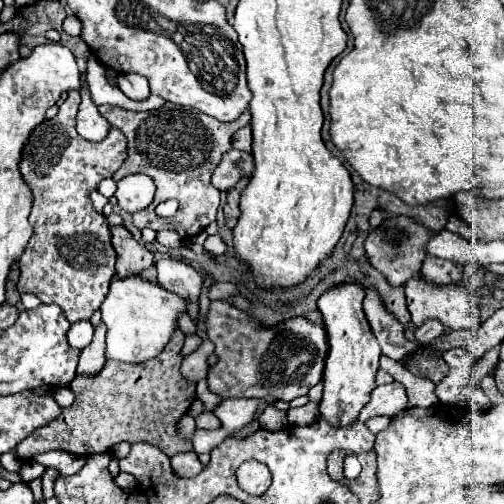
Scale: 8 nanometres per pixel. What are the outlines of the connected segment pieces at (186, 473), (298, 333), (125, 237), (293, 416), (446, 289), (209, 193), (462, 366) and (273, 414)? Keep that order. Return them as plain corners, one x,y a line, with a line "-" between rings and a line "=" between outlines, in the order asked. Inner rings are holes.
184,452
184,454
176,454
172,458
172,470
182,478
192,478
192,476
200,474
202,464
200,464
196,452
=
216,300
210,304
206,316
206,332
216,346
216,356
220,358
218,364
208,370
210,390
218,392
222,398
244,398
244,392
256,392
248,398
272,396
290,402
296,396
304,396
322,380
328,356
324,324
310,324
306,318
292,318
274,328
262,328
242,310
224,300
=
110,226
112,246
116,250
116,276
118,280
140,274
144,268
154,264
154,256
150,250
140,246
124,226
=
308,402
300,408
288,410
288,422
290,426
308,426
318,420
318,406
314,402
=
420,276
412,278
406,284
406,300
408,310
412,314
412,322
422,326
426,320
440,320
446,330
478,330
480,328
480,314
478,314
478,298
472,296
466,286
442,286
434,288
434,284
426,284
=
166,102
160,110
150,110
150,112
132,112
132,110
124,110
120,106
102,104
102,106
98,106
98,112
114,128
122,130
128,140
128,156
126,156
124,164
114,172
112,178
120,180
126,174
144,172
156,182
154,202
146,210
132,214
134,226
138,230
142,230
142,228
152,228
156,232
158,230
174,230
180,234
182,240
188,240
188,238
194,238
198,232
202,232
208,224
216,221
220,192
216,188
212,188
210,172
214,170
214,164
218,164
218,158
232,148
232,144
230,144
232,134
238,128
250,124
248,110
230,124
218,124
218,120
214,120
202,112
196,112
196,114
192,114
194,118
190,118
192,128
186,126
184,118
180,118
180,112
170,102
-
186,134
190,134
190,136
186,136
-
210,160
214,160
214,164
210,164
-
166,198
176,198
180,202
180,208
178,208
176,216
172,216
172,218
160,218
154,212
154,208
160,202
164,202
=
454,348
444,354
450,372
436,384
434,394
440,402
458,404
462,400
474,400
478,406
488,406
490,400
482,392
482,388
470,384
470,368
472,356
464,348
=
268,406
268,408
260,414
258,422
260,422
260,426
262,426
264,430
270,430
270,432
284,430
284,428
288,426
288,422
286,422
286,412
276,410
274,406

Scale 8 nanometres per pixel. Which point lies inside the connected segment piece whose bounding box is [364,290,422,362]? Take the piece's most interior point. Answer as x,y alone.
390,335

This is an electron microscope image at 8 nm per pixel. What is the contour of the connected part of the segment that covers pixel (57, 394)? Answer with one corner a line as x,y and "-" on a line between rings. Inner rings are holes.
67,386
55,389
53,397
61,407
71,406
75,400
73,392

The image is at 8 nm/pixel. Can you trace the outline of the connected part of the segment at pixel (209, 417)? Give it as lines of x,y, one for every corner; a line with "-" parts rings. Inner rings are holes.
202,412
200,416
196,416
196,426
212,430
212,428
220,428
220,420
214,416
214,412

